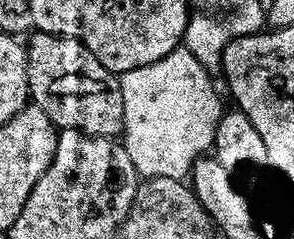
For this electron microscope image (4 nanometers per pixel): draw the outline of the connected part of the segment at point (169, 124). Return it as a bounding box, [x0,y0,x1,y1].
[119,47,223,181]

